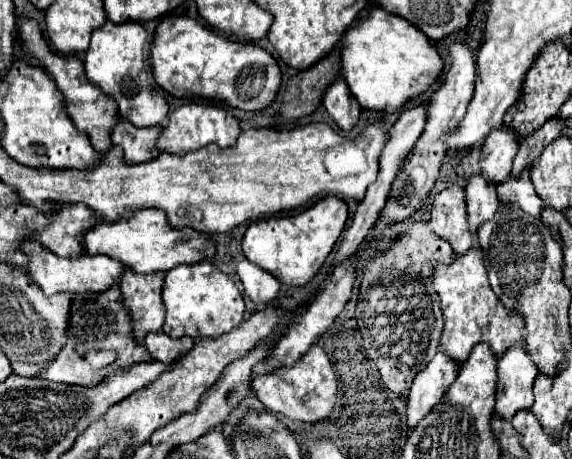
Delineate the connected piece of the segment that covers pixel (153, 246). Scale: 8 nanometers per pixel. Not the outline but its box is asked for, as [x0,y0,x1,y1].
[80,208,214,274]

